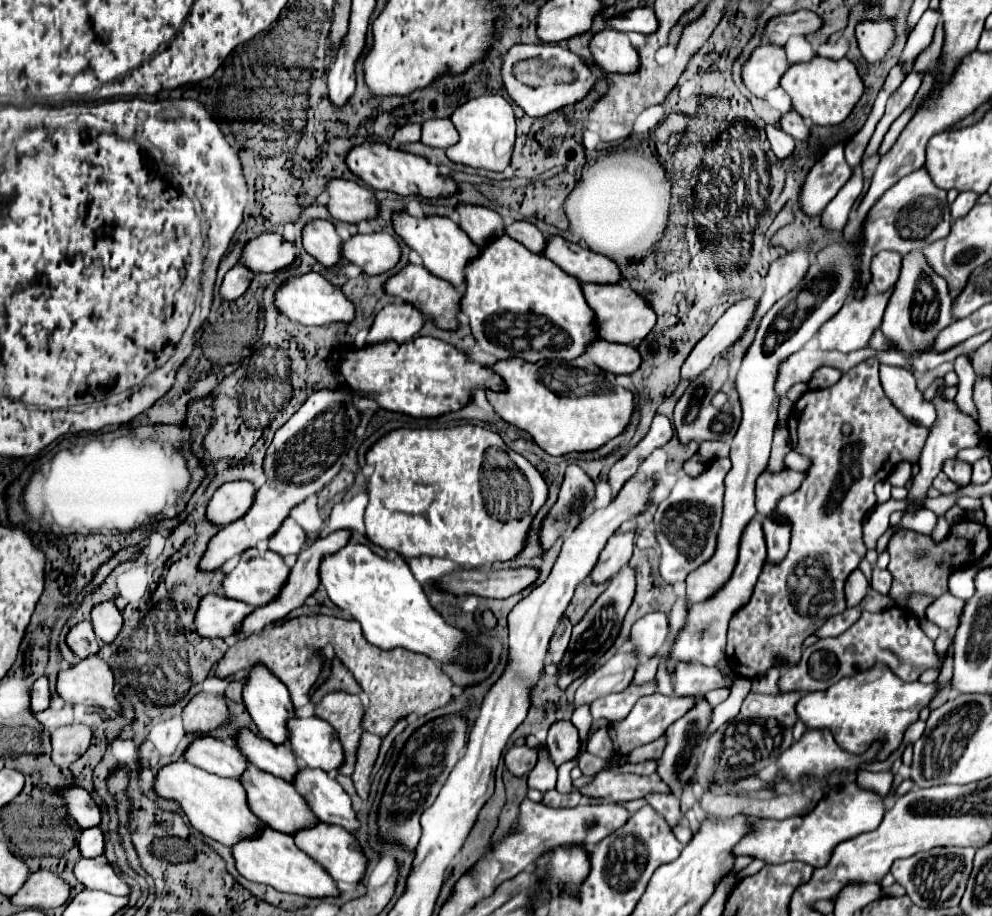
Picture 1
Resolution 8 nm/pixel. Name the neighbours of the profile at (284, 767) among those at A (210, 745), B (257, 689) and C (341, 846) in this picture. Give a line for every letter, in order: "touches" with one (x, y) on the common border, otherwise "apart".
A: touches (243, 752)
B: touches (271, 741)
C: apart

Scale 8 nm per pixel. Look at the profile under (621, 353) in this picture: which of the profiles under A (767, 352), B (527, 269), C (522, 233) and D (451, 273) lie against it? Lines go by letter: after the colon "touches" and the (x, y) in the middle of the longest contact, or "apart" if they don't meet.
A: apart
B: touches (589, 345)
C: apart
D: apart

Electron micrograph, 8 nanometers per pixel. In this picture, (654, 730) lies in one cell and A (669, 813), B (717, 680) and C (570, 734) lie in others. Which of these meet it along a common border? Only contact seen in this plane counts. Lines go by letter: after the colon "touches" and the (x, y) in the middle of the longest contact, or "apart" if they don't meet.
A: apart
B: touches (685, 696)
C: apart

